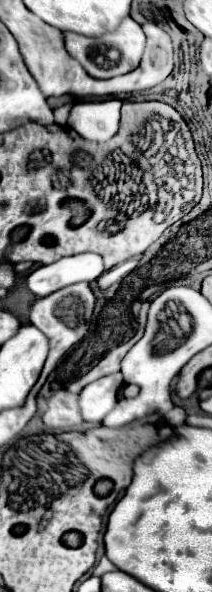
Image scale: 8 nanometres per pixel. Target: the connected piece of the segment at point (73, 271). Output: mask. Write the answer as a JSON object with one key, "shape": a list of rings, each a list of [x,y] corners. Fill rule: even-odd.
{"shape":[[[80,253],[62,257],[52,265],[42,265],[34,273],[26,277],[28,289],[36,297],[46,297],[66,285],[74,285],[78,281],[92,283],[104,273],[104,261],[96,253]]]}

